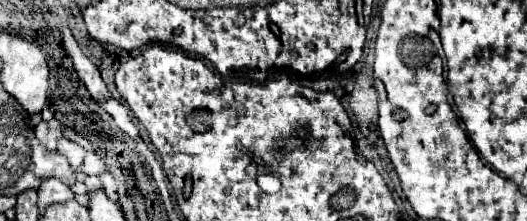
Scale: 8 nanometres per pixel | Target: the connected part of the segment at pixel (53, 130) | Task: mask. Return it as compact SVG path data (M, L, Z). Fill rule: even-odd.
M42 120L38 126L34 126L34 134L46 150L56 150L56 140L58 140L58 136L62 136L60 122L58 120L50 120L50 122Z

